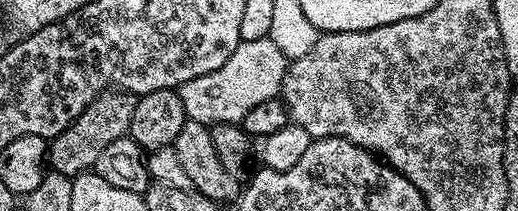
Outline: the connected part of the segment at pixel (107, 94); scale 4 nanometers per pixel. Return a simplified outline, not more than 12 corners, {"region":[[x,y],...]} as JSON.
{"region":[[106,89],[48,147],[71,177],[127,136],[138,97]]}

